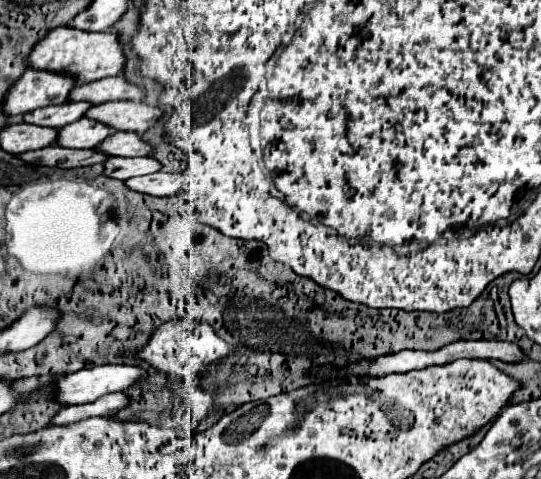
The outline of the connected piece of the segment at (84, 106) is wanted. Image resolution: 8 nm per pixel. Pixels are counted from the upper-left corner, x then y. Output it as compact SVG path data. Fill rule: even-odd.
M72 101L66 105L50 105L50 107L42 107L36 111L30 111L24 115L26 123L32 125L40 125L40 127L64 127L68 123L74 123L76 119L82 119L88 111L88 107L92 107L92 103L88 101Z

